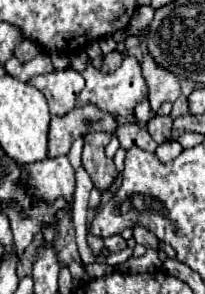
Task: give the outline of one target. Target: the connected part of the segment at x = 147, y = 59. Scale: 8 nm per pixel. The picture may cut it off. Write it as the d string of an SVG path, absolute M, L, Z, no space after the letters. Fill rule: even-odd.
M148 51L144 53L142 73L144 73L144 79L146 79L148 89L150 89L148 101L152 105L152 111L158 111L158 107L164 101L174 103L178 99L178 95L180 95L178 79L168 69L156 65L156 61L152 61L152 55Z

